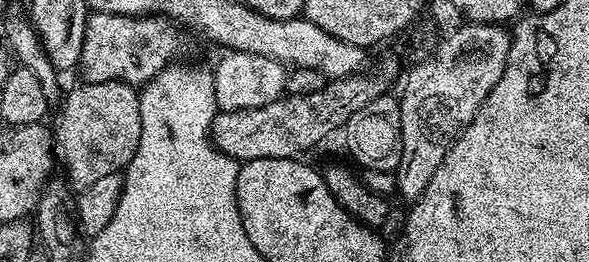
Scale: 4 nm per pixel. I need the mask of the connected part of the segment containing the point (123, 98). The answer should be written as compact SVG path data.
M83 81L80 84L68 93L59 111L55 143L59 146L59 159L67 170L66 178L82 189L93 185L93 181L101 181L101 177L122 172L130 163L141 141L141 109L139 91L130 83Z

